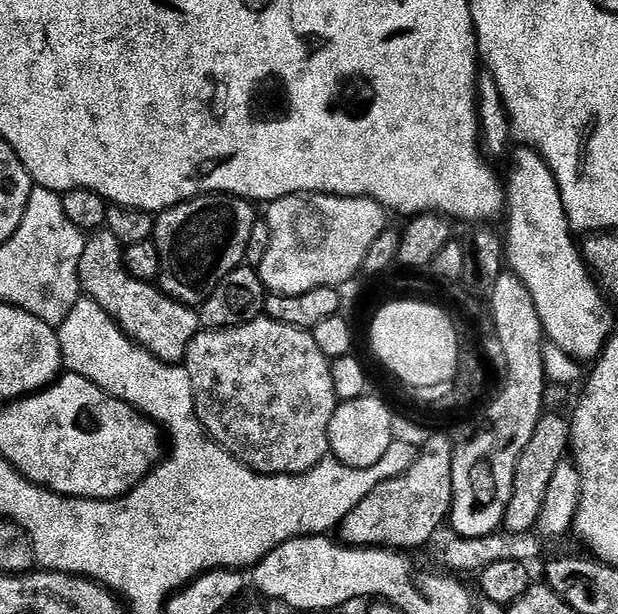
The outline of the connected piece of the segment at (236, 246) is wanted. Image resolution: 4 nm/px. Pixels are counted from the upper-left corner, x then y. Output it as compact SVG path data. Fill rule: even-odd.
M213 193L159 212L152 239L160 258L160 290L180 303L203 305L220 282L244 263L246 245L258 218L255 209L239 195Z

